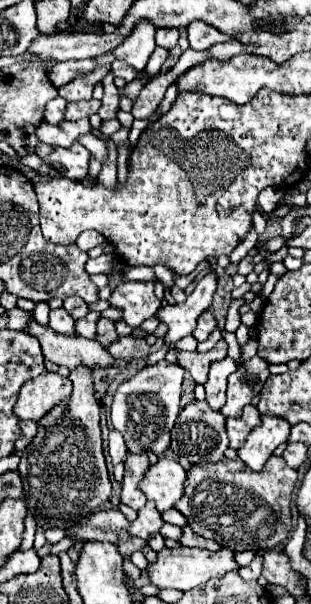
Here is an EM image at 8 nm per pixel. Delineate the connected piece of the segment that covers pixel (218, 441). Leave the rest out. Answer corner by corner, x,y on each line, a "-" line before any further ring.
192,401
182,411
172,429
172,451
180,457
186,457
190,463
218,463
224,459
224,451
228,447
226,435
226,417
220,411
210,409
206,401

